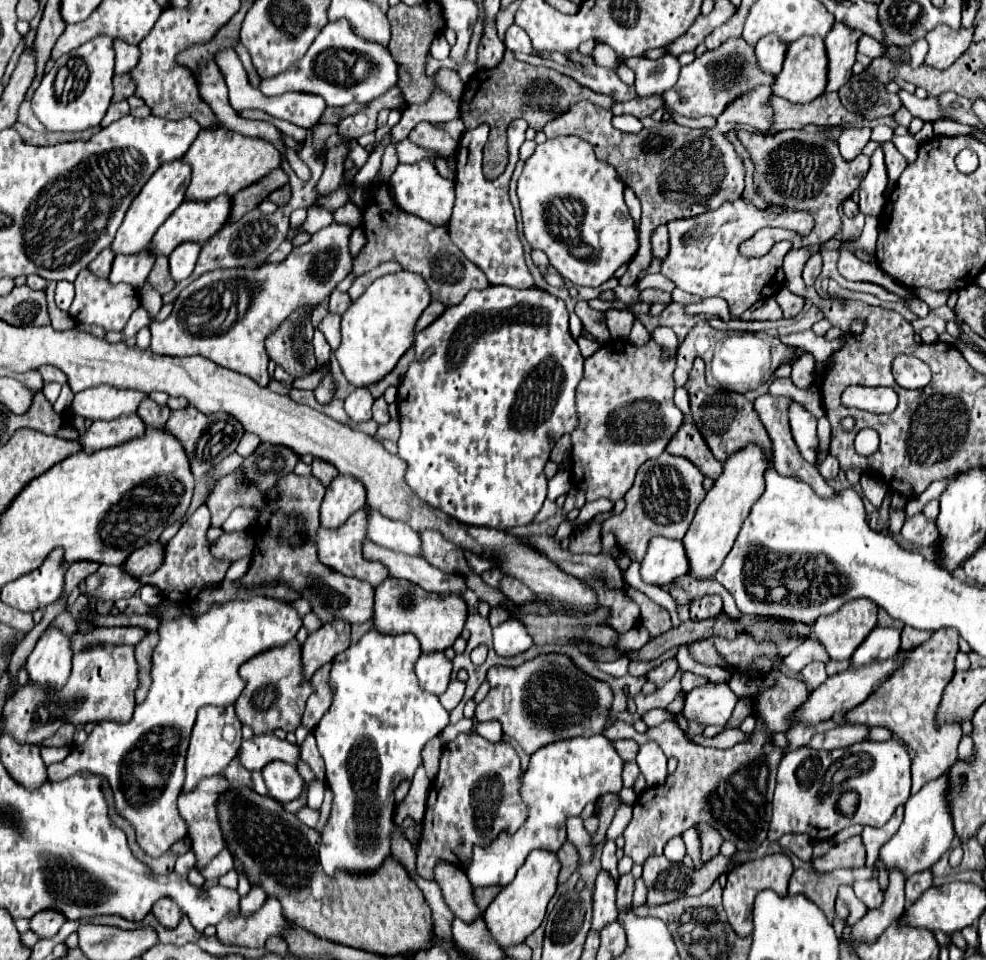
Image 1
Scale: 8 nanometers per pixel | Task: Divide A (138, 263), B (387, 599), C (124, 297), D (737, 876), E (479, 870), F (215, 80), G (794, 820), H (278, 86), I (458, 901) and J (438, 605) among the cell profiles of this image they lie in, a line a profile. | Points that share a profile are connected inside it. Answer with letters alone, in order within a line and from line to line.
A
B J
C
D
E
F
G
H
I

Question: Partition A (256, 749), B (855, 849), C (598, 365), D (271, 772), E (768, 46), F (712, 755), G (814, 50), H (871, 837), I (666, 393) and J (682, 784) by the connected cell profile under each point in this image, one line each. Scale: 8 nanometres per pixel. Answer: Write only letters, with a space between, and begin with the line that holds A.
A
B
C I
D
E
F J
G
H

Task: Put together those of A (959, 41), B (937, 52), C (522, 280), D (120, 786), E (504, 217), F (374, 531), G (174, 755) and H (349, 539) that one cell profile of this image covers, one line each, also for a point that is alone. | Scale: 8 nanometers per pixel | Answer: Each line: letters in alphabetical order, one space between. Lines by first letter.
A B
C E
D G
F
H

